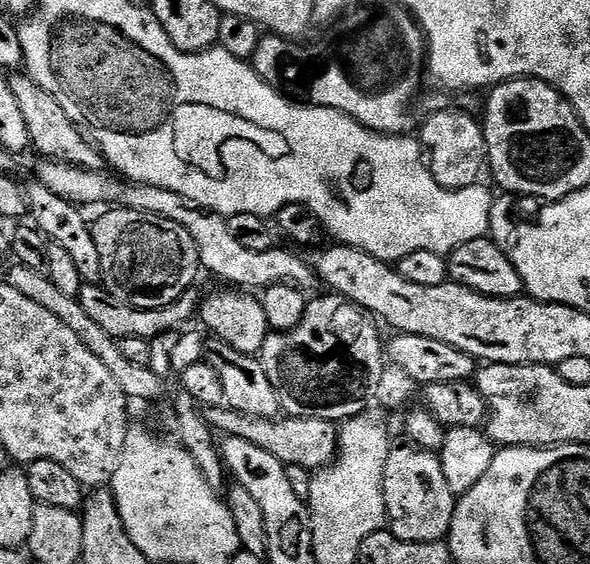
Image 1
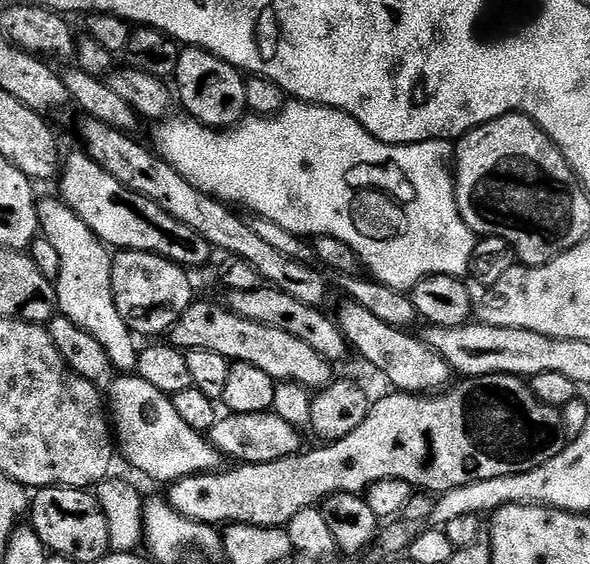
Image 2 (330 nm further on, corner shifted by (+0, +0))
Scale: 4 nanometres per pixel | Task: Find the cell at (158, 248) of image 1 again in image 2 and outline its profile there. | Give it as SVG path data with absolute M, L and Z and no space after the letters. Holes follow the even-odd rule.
M120 250L115 253L112 257L112 289L114 290L114 302L118 306L118 314L122 314L122 318L126 322L126 326L130 331L133 332L137 337L143 338L143 336L152 336L148 338L156 338L159 332L167 333L171 329L172 325L178 323L182 318L182 314L186 314L186 310L190 305L194 303L194 295L192 296L192 280L187 271L181 268L179 264L170 262L166 258L162 258L156 252L130 252L127 250Z

